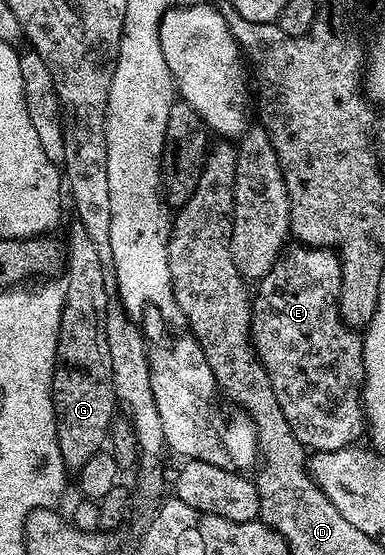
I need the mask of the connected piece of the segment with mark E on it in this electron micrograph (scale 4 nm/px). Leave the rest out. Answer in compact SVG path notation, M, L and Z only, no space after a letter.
M302 244L292 245L280 253L275 262L275 267L258 279L259 295L254 295L251 303L251 345L255 347L255 355L261 360L265 372L269 376L269 384L273 392L277 392L277 404L281 404L281 412L285 412L285 420L289 420L289 428L297 436L297 440L308 451L337 450L350 447L358 443L359 437L365 434L365 415L363 413L363 377L365 376L365 364L363 363L363 334L354 326L347 326L339 311L339 293L341 292L341 264L339 255L333 250L318 246L305 246Z

